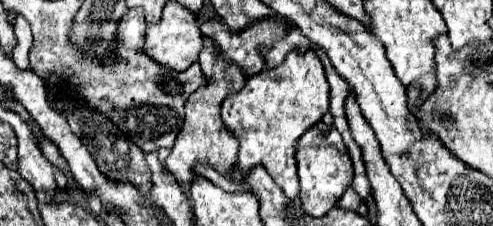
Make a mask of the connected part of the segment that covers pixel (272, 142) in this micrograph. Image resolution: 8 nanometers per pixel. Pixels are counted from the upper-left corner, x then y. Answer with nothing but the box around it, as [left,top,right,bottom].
[222,50,330,202]

